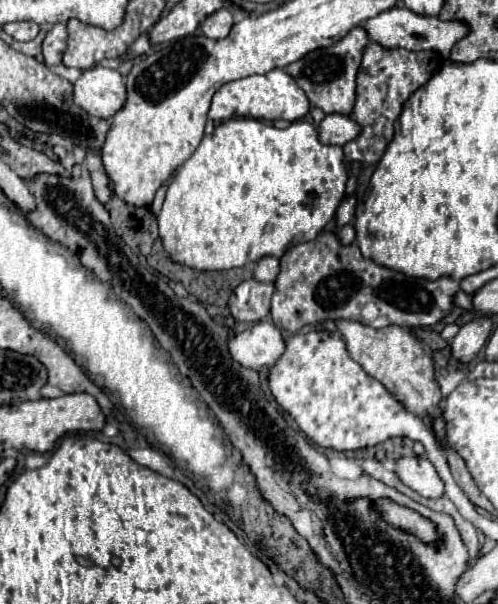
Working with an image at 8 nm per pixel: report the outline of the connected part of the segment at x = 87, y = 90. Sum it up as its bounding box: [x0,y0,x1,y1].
[74,66,126,118]

